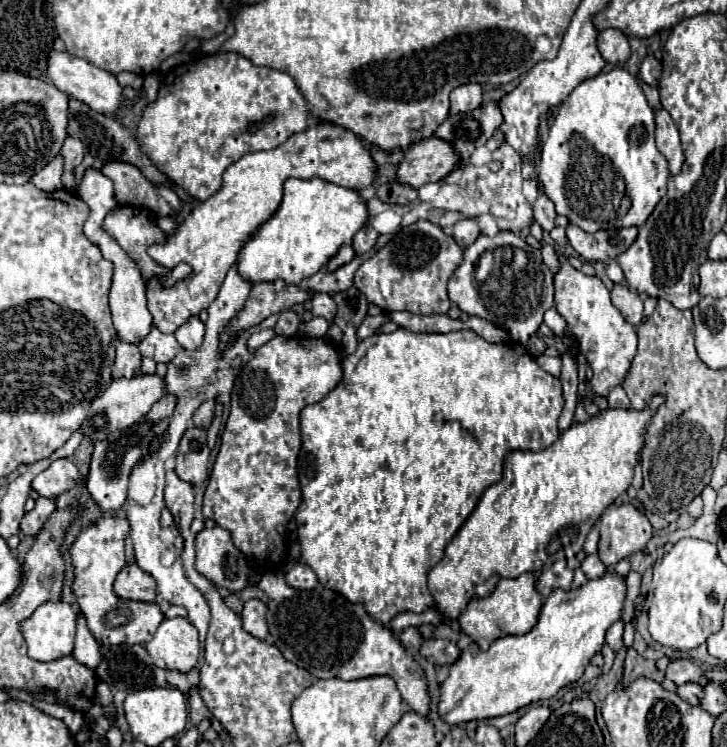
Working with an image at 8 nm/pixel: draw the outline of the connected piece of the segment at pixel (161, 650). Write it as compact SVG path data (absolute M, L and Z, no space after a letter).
M165 618L145 648L155 666L185 674L199 660L197 636L197 628L187 618Z

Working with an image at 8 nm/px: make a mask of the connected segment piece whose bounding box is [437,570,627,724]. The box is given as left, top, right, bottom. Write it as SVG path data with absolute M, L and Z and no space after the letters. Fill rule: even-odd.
M605 572L601 578L587 580L579 588L561 590L555 588L549 598L543 602L539 612L539 622L533 630L523 636L503 636L497 638L487 652L479 650L477 644L469 644L459 660L451 666L447 680L441 684L441 700L439 700L439 716L447 724L461 724L469 720L485 720L495 716L511 714L527 704L547 700L555 696L563 686L579 680L589 666L591 658L601 652L605 644L605 632L623 618L623 606L627 598L627 584L625 578L617 572Z

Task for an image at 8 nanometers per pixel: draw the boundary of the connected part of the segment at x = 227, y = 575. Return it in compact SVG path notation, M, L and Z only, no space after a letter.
M213 526L203 528L195 538L195 568L217 588L241 592L249 584L247 558L235 548L227 530Z

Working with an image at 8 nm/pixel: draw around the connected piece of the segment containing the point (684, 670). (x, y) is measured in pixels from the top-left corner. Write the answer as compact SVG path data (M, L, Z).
M679 658L677 662L671 662L667 666L667 678L673 680L675 684L687 684L687 682L703 684L703 682L707 682L699 664L689 660L689 658Z

